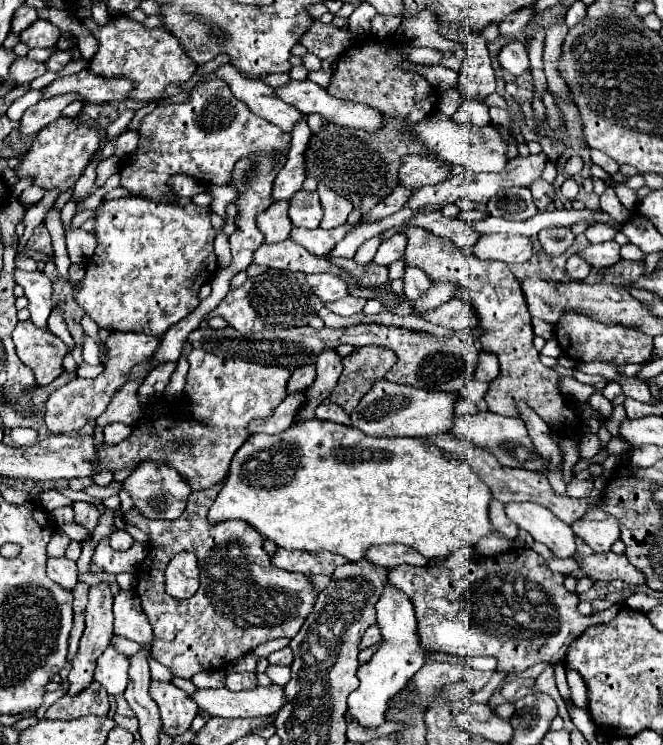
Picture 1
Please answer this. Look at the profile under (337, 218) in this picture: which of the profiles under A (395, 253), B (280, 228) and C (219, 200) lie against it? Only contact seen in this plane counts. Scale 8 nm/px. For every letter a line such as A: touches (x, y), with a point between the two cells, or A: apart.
A: apart
B: apart
C: apart

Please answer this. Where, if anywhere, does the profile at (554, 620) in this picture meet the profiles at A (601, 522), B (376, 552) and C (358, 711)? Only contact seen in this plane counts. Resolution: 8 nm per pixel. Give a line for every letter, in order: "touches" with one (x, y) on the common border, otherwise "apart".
A: apart
B: touches (410, 564)
C: touches (414, 613)

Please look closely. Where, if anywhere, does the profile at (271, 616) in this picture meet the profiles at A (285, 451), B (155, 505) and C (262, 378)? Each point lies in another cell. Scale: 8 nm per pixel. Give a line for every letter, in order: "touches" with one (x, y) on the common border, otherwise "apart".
A: touches (230, 519)
B: touches (161, 518)
C: touches (210, 485)

